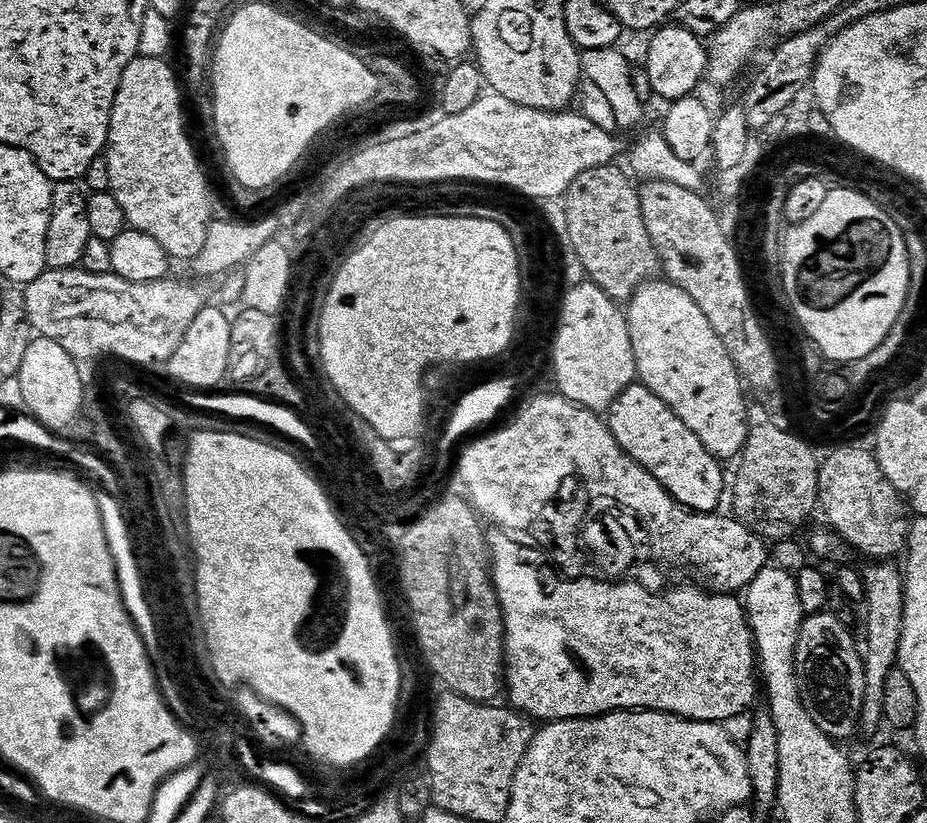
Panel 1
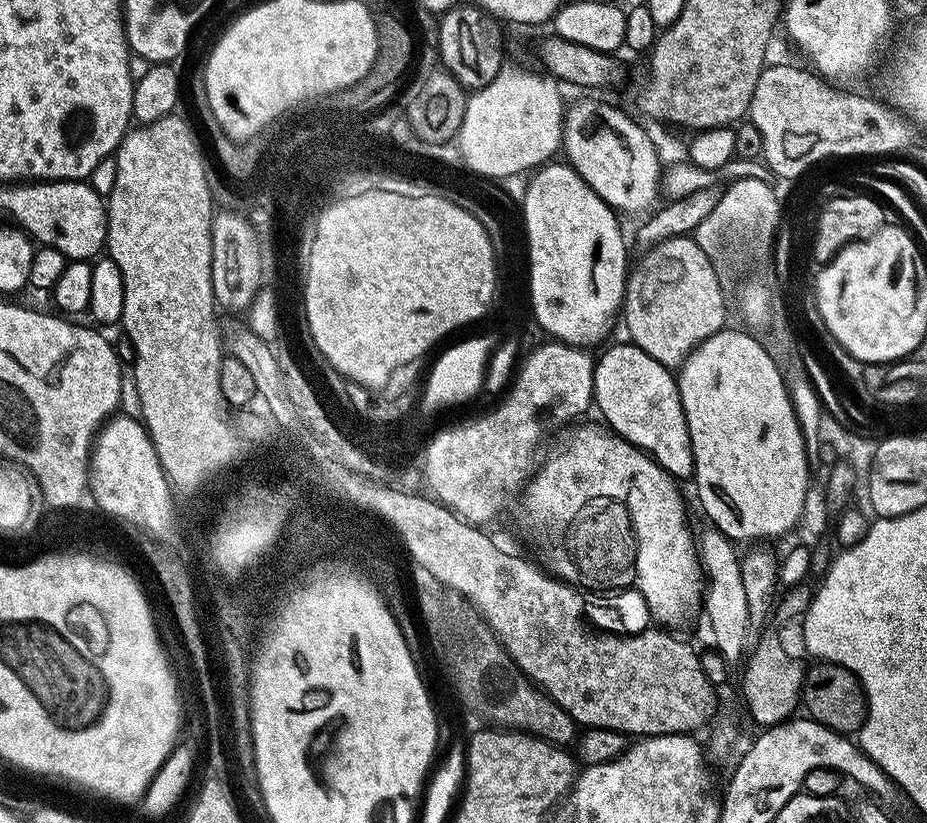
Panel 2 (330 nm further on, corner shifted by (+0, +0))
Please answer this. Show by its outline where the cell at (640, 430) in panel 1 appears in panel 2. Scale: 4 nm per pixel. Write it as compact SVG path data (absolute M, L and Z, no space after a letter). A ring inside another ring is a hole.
M631 342L612 348L596 360L595 407L615 435L647 452L677 482L691 481L696 474L690 430L680 397L677 377L650 354Z

